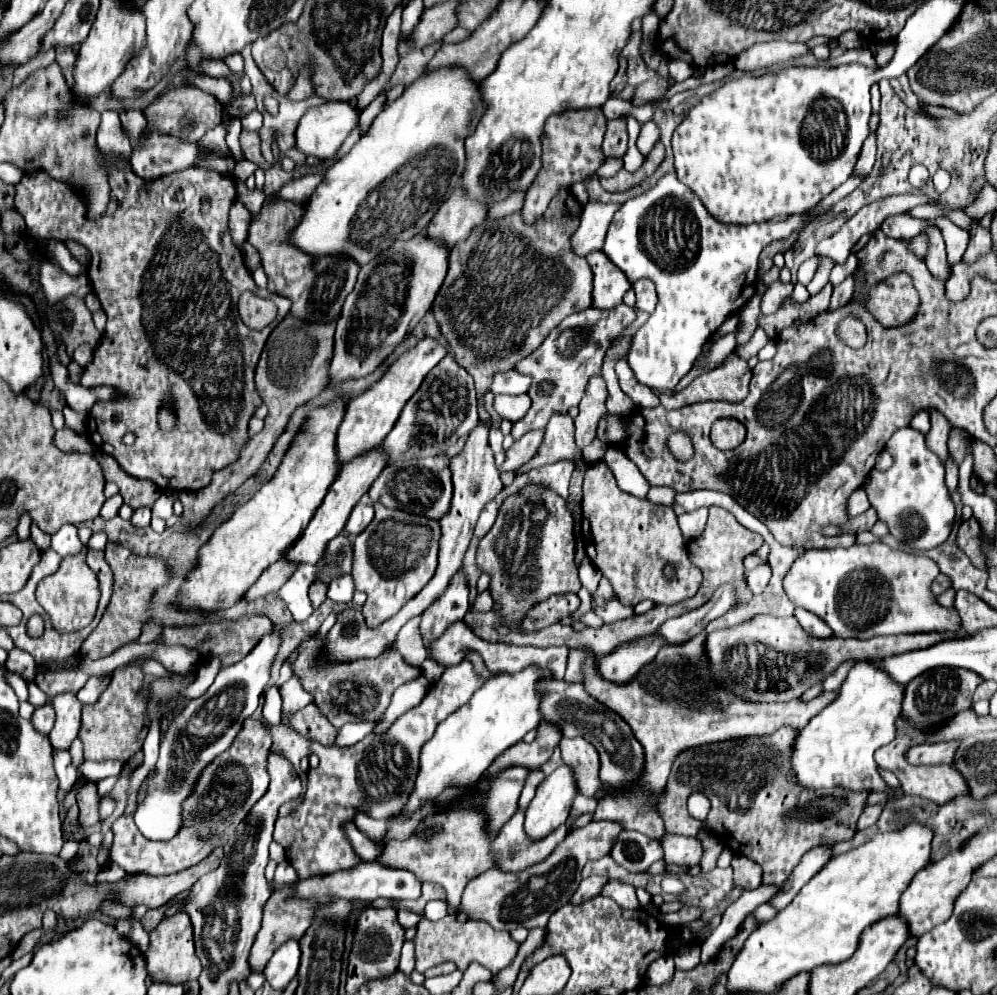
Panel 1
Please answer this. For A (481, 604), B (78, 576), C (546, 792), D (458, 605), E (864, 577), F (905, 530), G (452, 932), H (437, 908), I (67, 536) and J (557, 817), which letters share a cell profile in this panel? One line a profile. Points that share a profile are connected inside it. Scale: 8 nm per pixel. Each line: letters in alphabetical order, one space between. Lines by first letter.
A
B
C J
D
E
F
G
H
I

